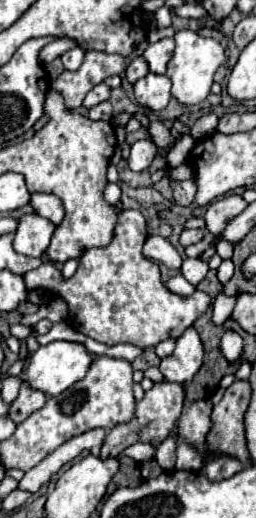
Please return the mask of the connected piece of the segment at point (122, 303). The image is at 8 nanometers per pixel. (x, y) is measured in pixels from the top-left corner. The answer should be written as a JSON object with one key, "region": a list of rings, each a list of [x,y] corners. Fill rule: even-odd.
{"region":[[[121,211],[113,241],[107,247],[85,251],[71,279],[63,279],[61,271],[51,263],[43,263],[39,269],[23,275],[27,291],[43,289],[65,299],[71,327],[105,345],[133,343],[147,349],[159,341],[177,339],[207,311],[211,297],[203,291],[195,291],[189,297],[171,293],[161,281],[159,265],[141,253],[145,239],[147,229],[141,211]]]}

